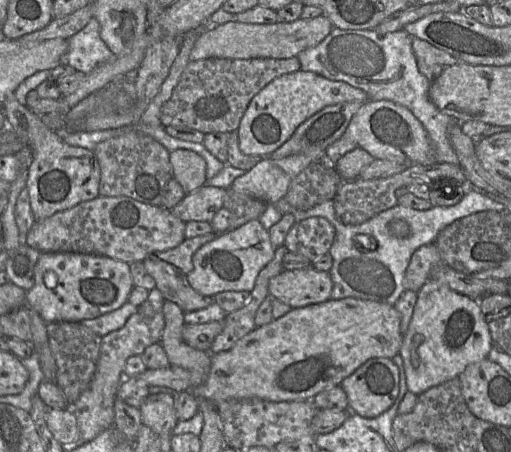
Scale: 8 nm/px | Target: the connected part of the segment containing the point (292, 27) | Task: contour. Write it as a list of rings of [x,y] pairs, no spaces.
[[[325,16],[297,19],[290,23],[245,24],[228,22],[220,24],[199,36],[189,56],[190,62],[202,59],[245,60],[256,58],[288,59],[321,43],[333,29]]]

